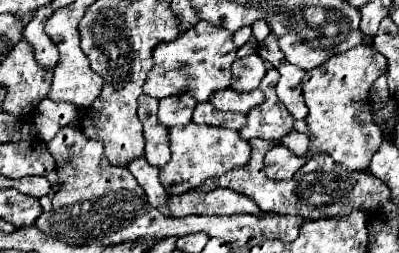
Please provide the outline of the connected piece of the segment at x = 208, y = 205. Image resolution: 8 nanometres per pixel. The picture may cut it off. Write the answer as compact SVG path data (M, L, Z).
M214 189L210 193L198 193L198 191L188 191L182 195L172 195L168 197L170 211L174 217L184 217L184 215L234 215L234 213L248 213L248 215L260 215L260 207L240 195L232 193L230 189Z

